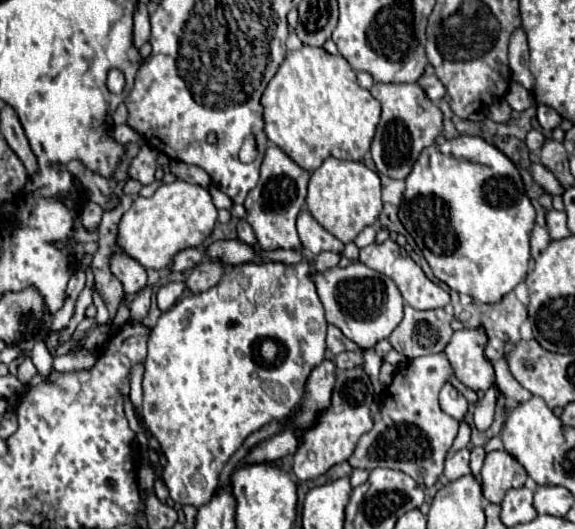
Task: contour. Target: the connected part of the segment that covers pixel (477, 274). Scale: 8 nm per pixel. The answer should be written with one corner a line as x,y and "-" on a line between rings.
450,139
441,145
433,145
422,150
410,176
406,178
406,192
400,204
400,220
404,228
412,234
414,242
422,250
434,276
440,282
484,304
496,304
508,292
514,292
516,284
519,285
519,290
527,290
526,272
528,275
528,272
534,269
536,260
530,248
530,232
534,226
536,212
534,206
530,204
530,198
524,192
520,172
498,150
492,162
488,166
482,166
476,162
458,160
452,158
450,154
444,154
448,152
448,142

